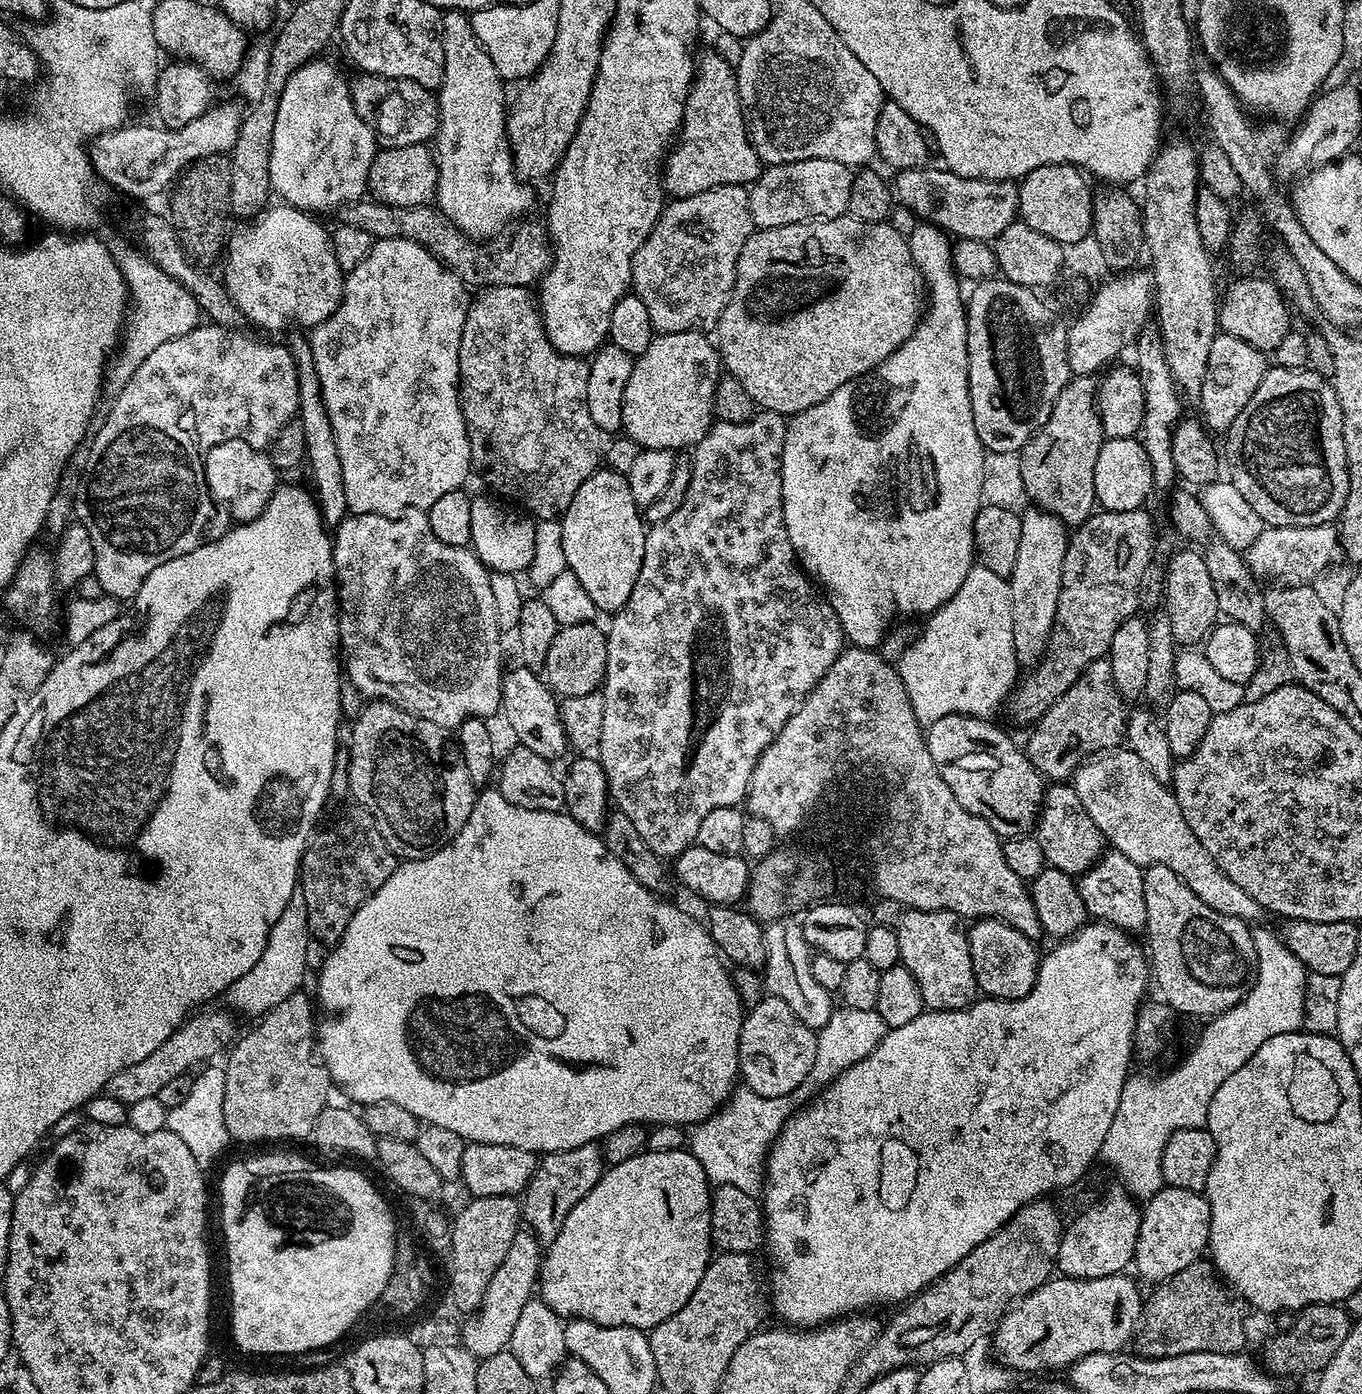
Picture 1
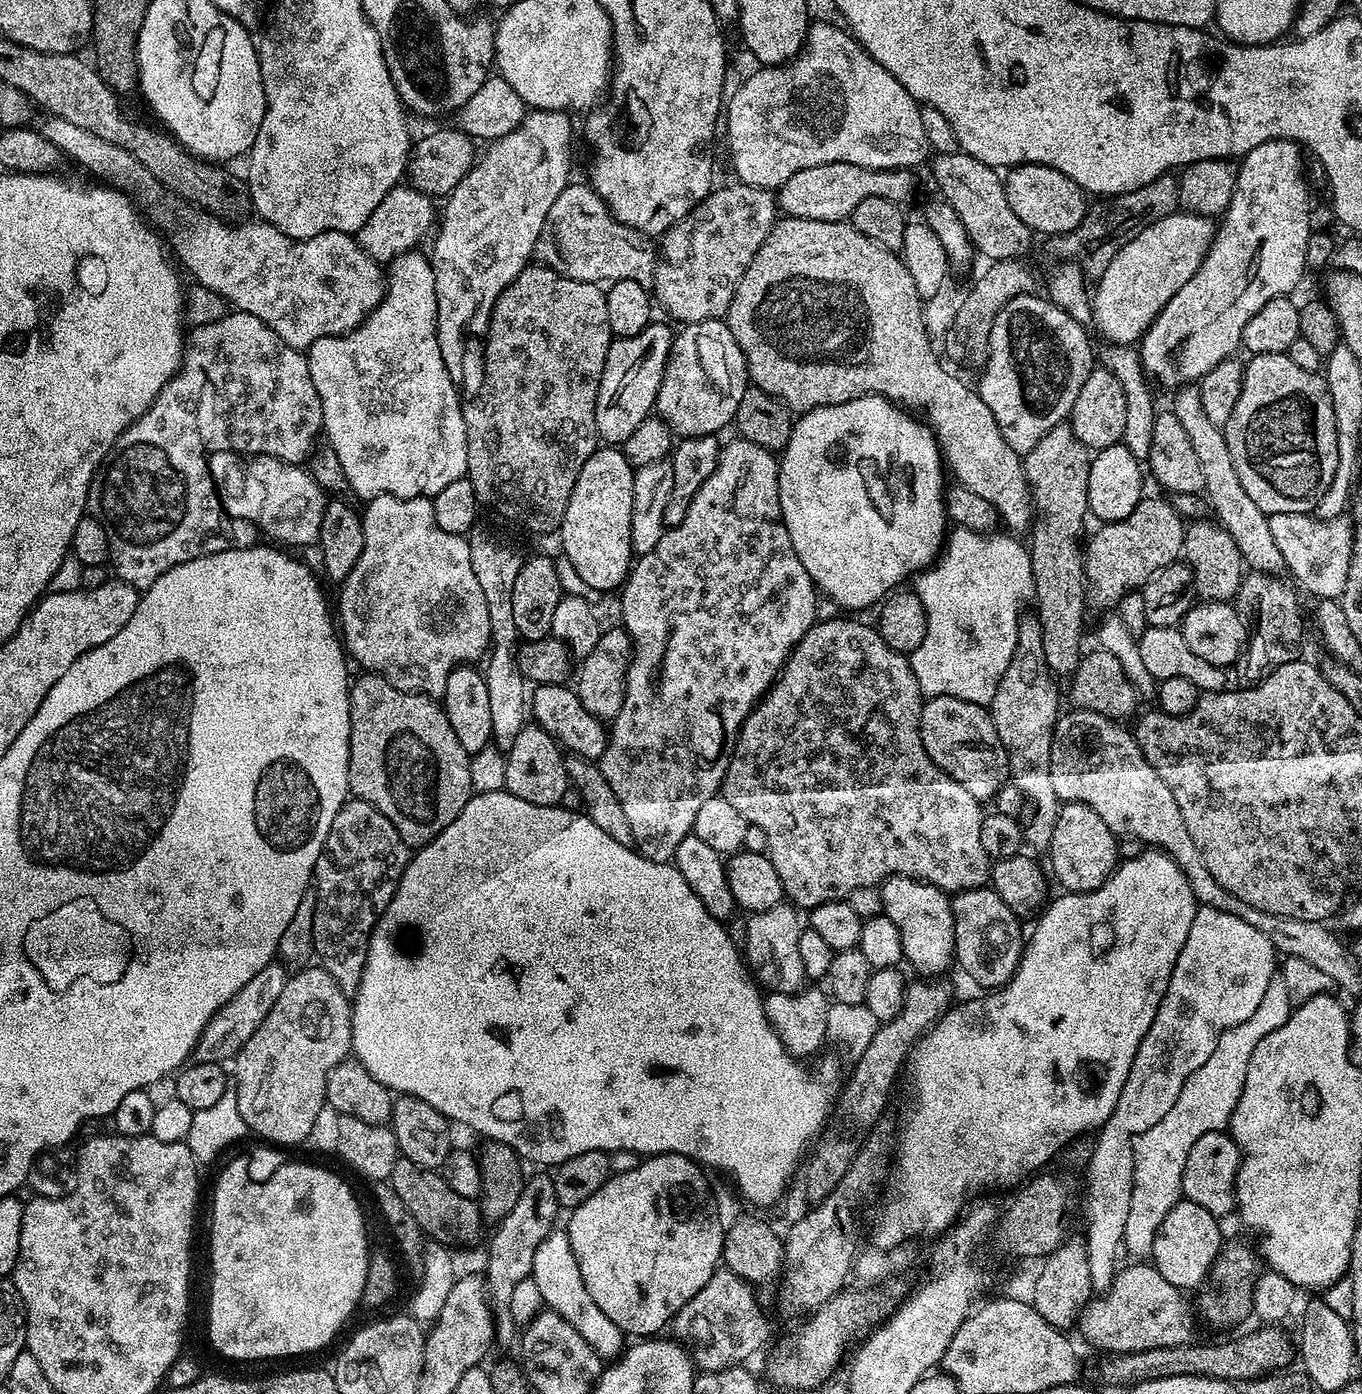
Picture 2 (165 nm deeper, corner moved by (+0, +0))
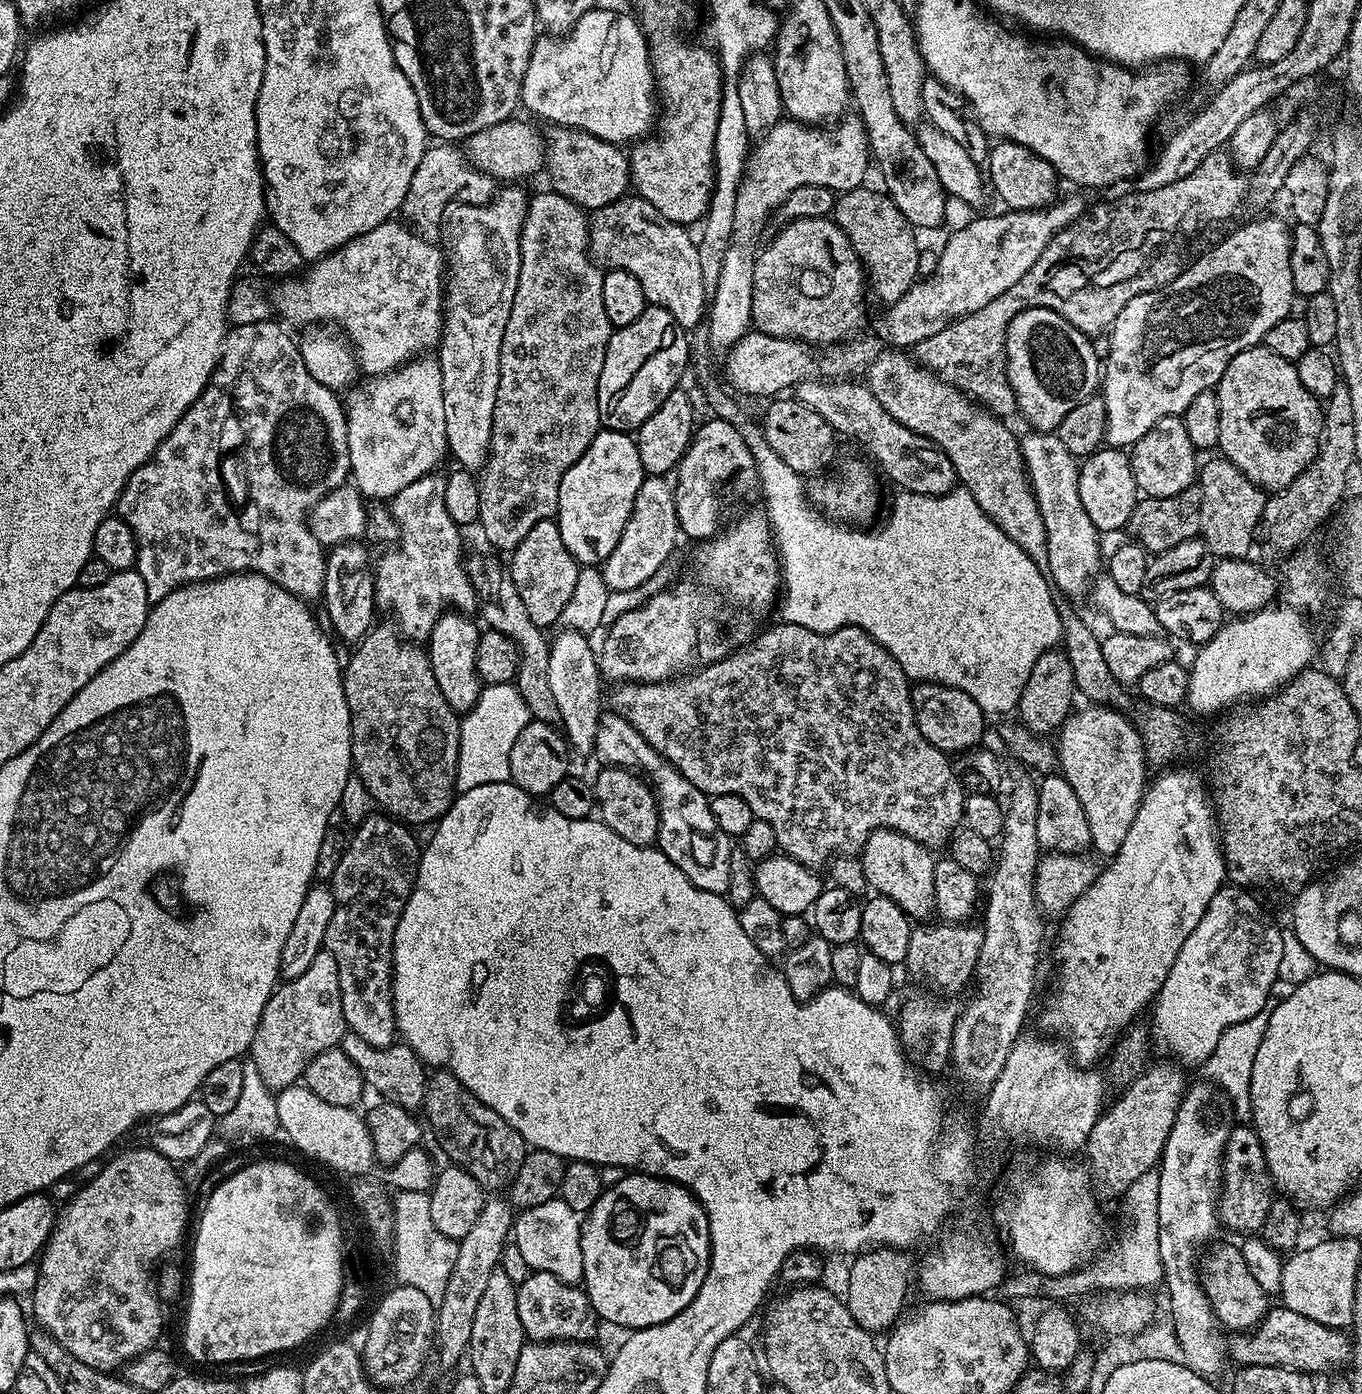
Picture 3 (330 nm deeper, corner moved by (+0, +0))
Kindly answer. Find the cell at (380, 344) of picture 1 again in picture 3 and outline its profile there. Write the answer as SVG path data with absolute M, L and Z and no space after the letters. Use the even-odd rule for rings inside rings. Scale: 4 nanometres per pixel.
M425 354L390 372L386 376L374 376L346 400L349 432L349 466L351 479L365 497L387 501L398 490L406 490L410 482L435 473L449 455L446 436L446 406L442 406L442 370L435 355Z

